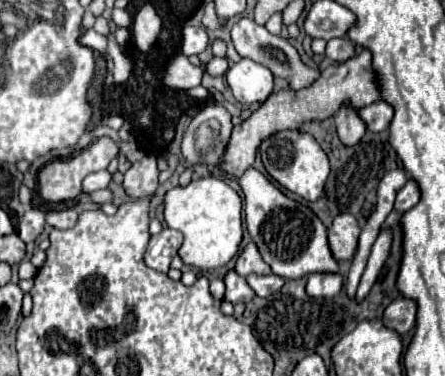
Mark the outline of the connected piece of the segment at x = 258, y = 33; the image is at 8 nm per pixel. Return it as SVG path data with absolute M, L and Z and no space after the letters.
M239 18L233 28L231 28L231 40L233 40L233 46L235 50L243 56L243 58L251 58L259 64L265 64L275 76L287 80L287 86L289 90L303 90L303 88L309 88L317 78L319 78L319 72L309 68L307 64L303 64L299 52L295 50L295 46L281 38L281 36L275 36L271 34L265 26L259 26L255 20L249 20L249 18Z

